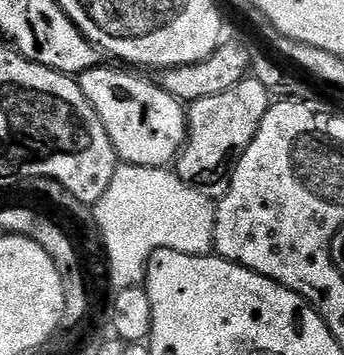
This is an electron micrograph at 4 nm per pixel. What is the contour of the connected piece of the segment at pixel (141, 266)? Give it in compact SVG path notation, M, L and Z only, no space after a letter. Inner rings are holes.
M120 164L113 175L113 183L109 183L105 195L101 195L101 199L93 207L97 233L103 236L103 245L107 248L107 269L111 272L114 288L120 290L140 284L145 277L147 260L158 249L196 255L210 254L215 243L215 206L216 202L212 198L189 187L170 168L150 169L144 165Z

